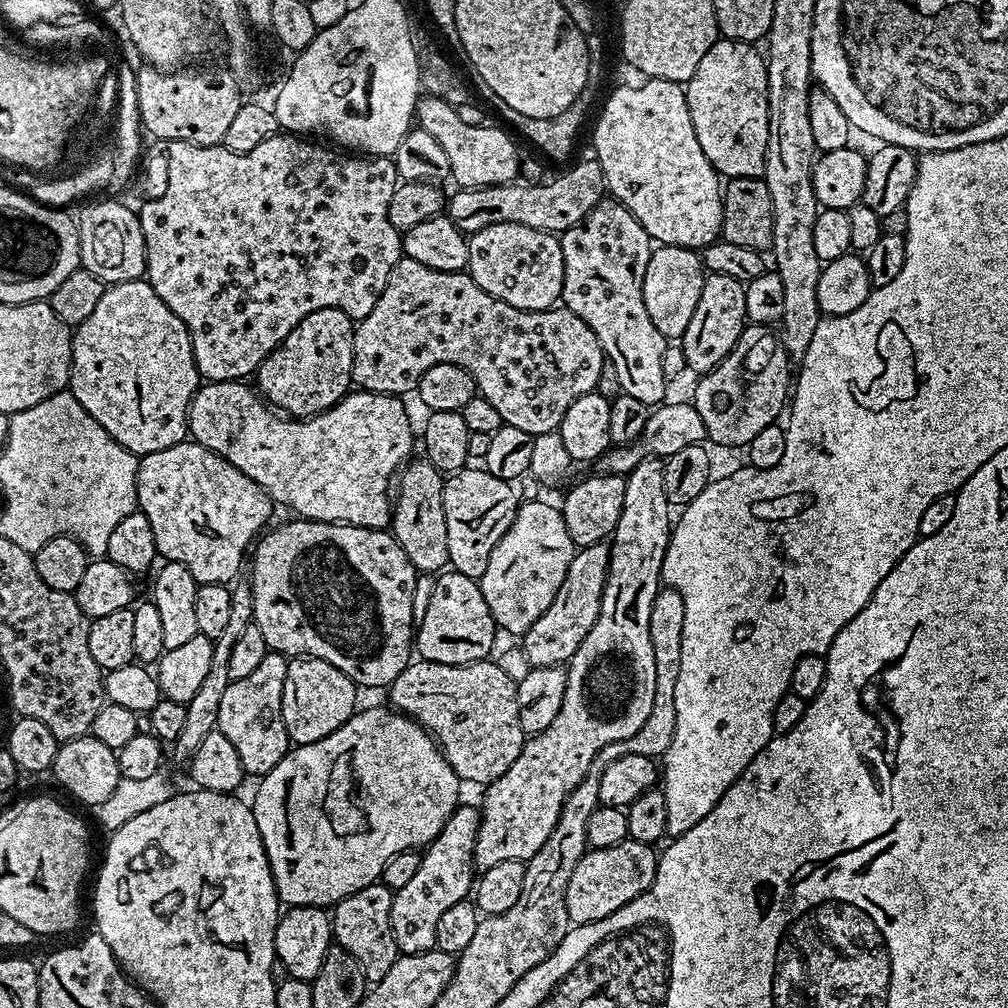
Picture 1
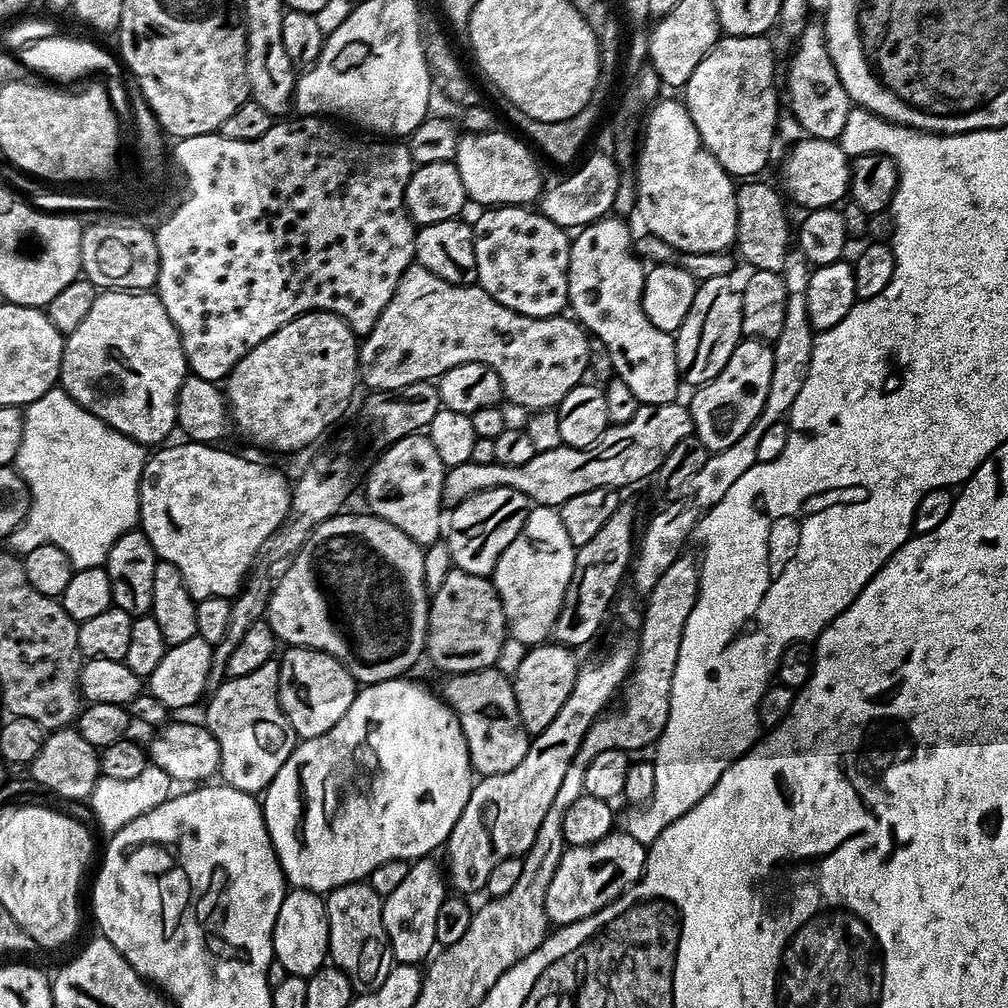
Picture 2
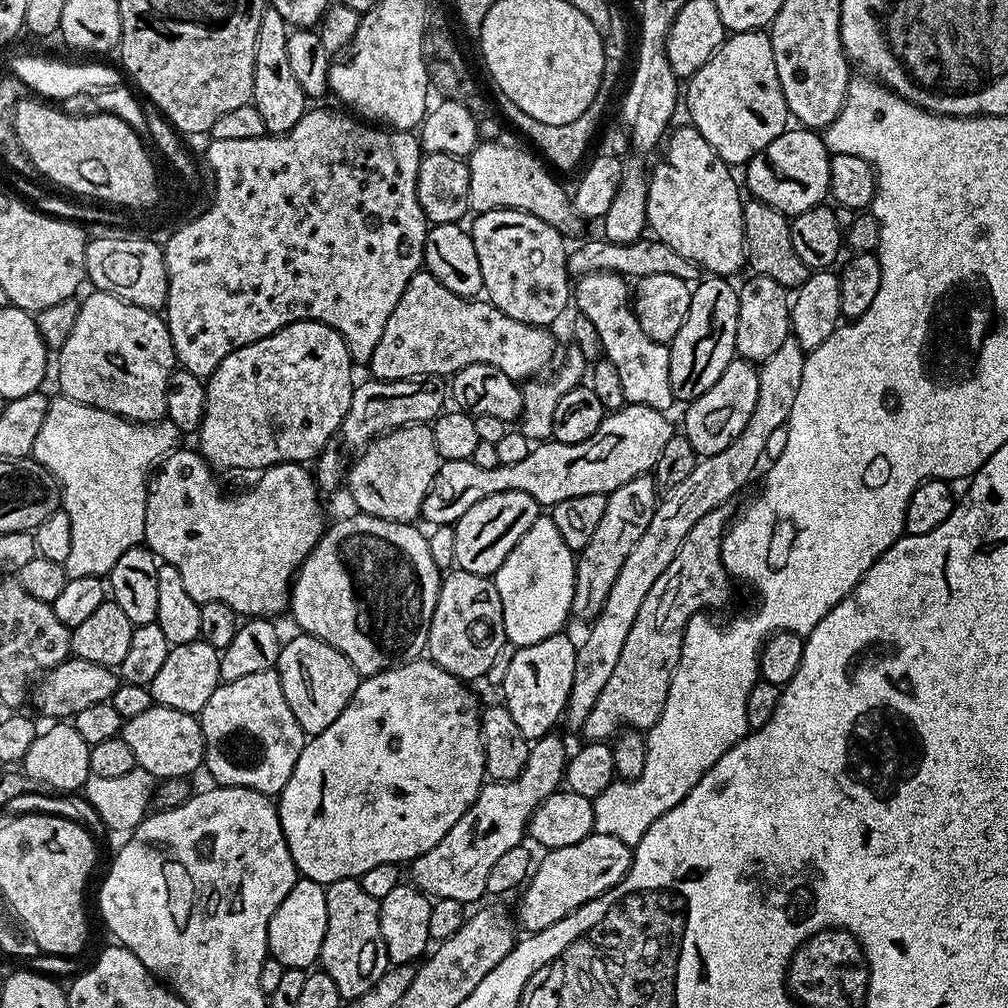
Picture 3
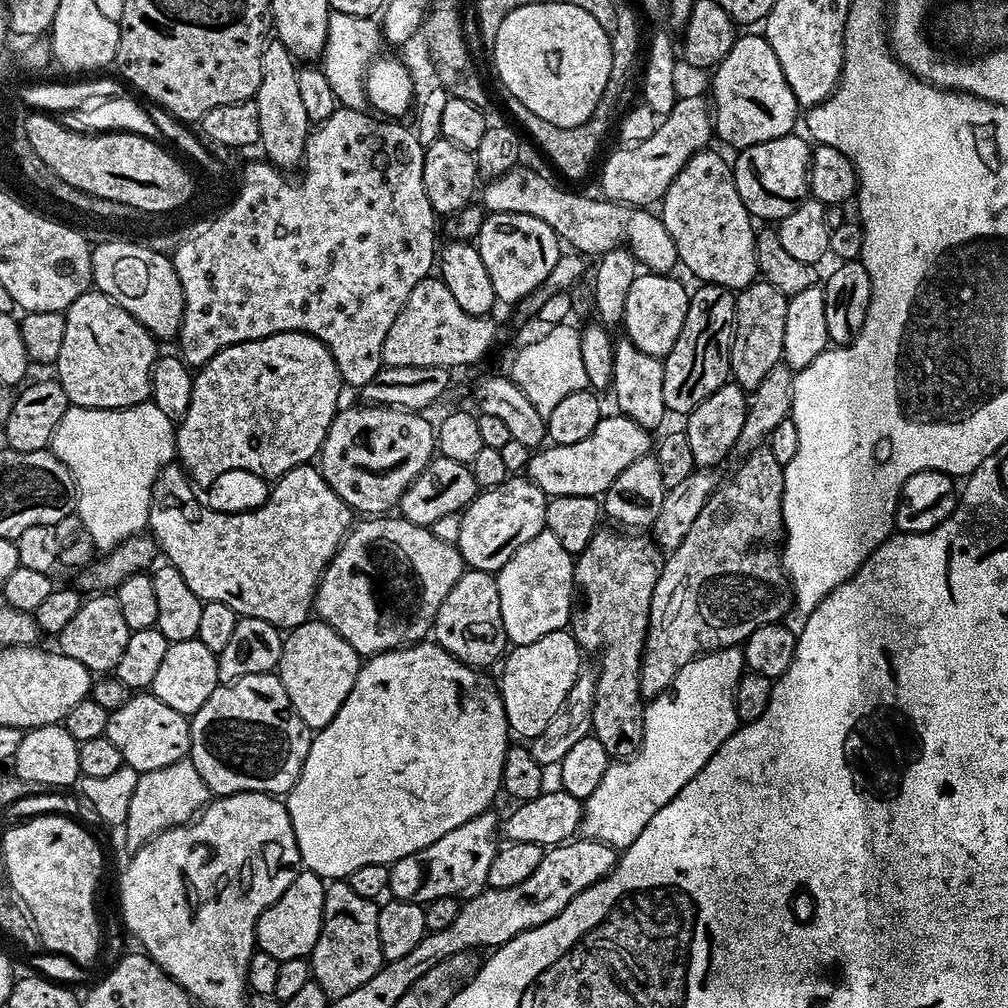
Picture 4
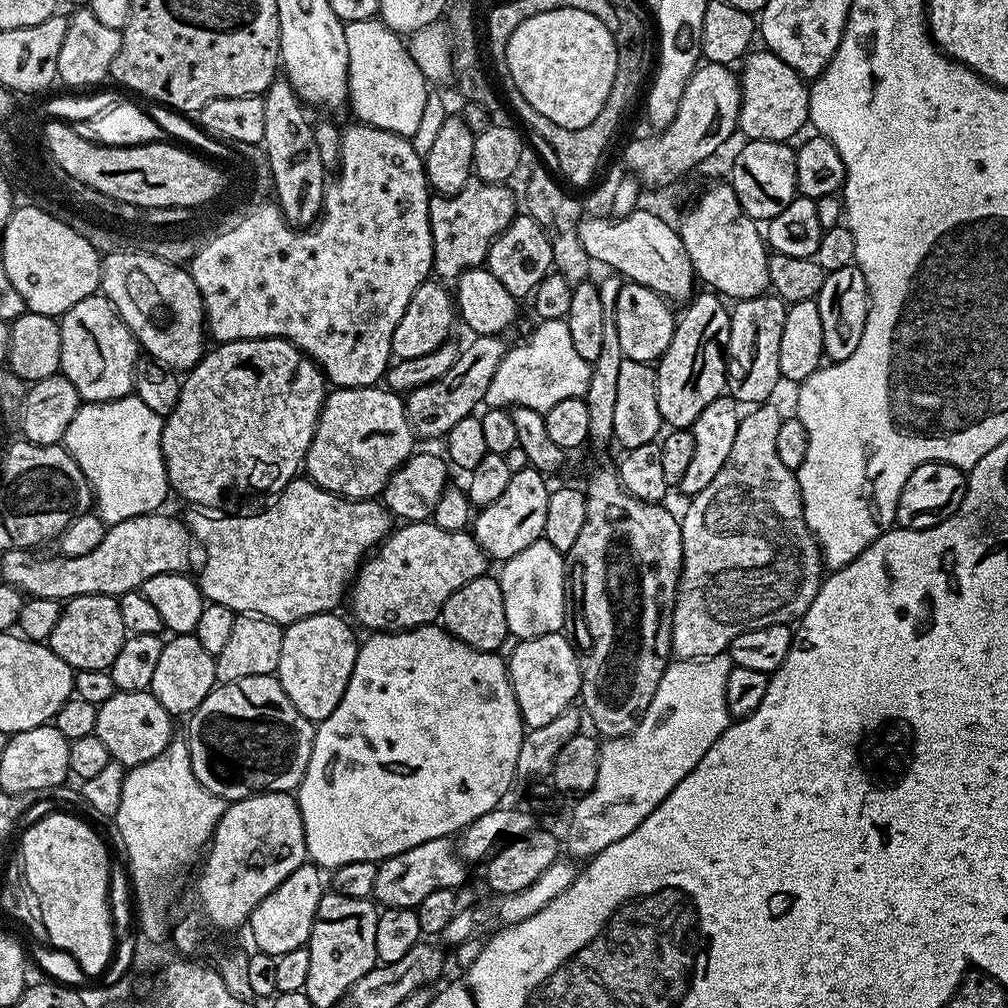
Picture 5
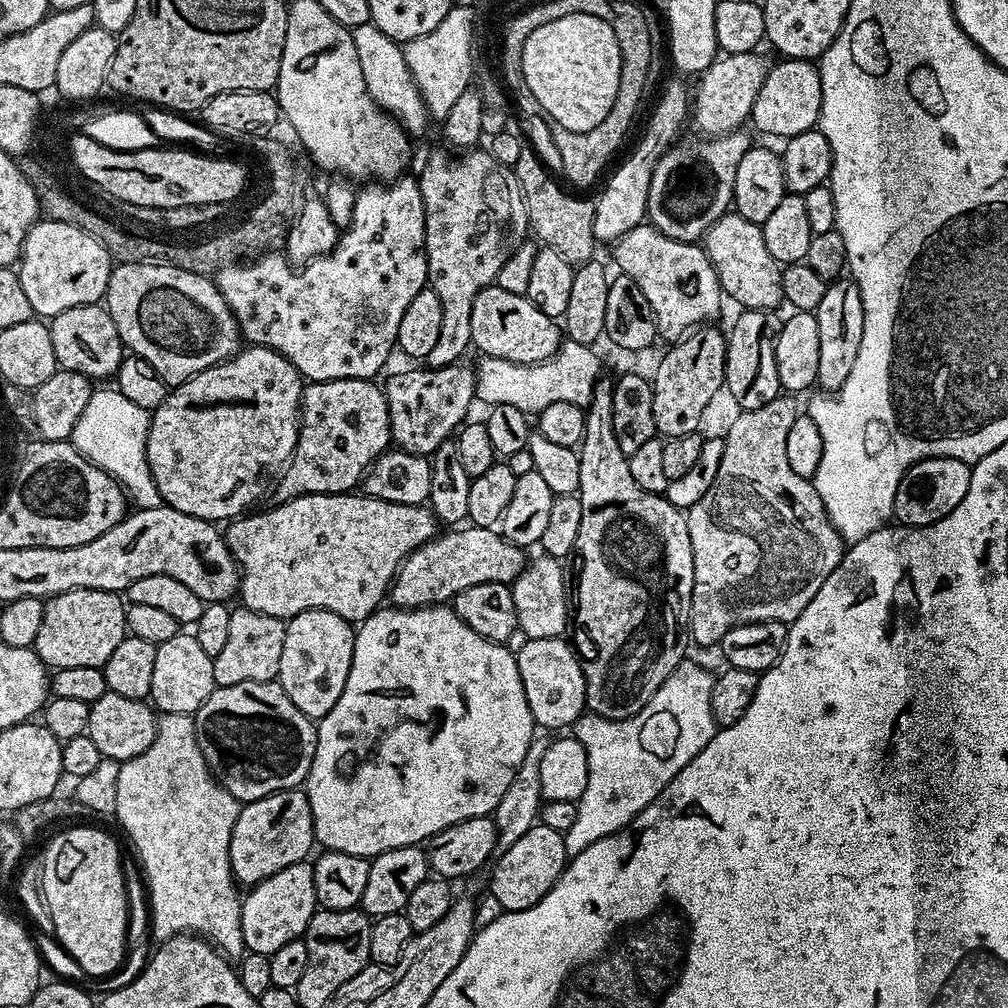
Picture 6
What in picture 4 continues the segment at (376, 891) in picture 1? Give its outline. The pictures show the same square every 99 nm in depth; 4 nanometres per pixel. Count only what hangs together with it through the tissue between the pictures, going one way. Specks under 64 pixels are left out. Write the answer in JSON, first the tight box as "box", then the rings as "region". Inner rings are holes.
{"box":[310,879,385,1000],"region":[[[347,879],[333,880],[325,887],[322,930],[310,957],[310,976],[329,1000],[337,1000],[350,994],[350,990],[358,990],[358,986],[370,982],[385,963],[378,942],[379,913],[377,901],[362,898],[362,894],[350,890]]]}

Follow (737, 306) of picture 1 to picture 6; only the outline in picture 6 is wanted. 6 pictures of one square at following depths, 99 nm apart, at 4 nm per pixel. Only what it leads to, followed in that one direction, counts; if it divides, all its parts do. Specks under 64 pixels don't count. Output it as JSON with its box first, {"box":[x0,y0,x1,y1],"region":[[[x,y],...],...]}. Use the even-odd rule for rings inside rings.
{"box":[650,326,726,437],"region":[[[700,326],[689,331],[683,338],[675,341],[672,348],[660,360],[656,377],[650,383],[654,394],[654,422],[661,437],[681,436],[697,431],[704,411],[712,404],[712,399],[725,387],[724,354],[726,336],[712,326]]]}

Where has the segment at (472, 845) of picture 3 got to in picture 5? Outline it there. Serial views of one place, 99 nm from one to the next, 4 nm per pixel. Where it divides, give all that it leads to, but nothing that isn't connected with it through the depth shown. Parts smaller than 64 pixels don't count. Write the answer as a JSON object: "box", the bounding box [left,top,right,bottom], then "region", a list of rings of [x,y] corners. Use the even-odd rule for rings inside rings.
{"box":[372,838,466,909],"region":[[[434,838],[430,842],[422,842],[418,846],[406,850],[402,854],[394,854],[388,860],[379,861],[372,896],[375,903],[384,908],[416,909],[422,902],[422,898],[427,898],[433,890],[459,889],[459,884],[464,880],[464,871],[466,871],[466,865],[460,858],[457,845],[448,838]]]}

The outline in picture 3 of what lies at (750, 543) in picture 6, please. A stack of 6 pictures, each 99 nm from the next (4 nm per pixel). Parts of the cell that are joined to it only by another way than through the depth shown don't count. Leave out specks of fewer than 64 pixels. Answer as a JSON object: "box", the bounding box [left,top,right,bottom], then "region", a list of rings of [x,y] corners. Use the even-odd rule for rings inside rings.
{"box":[582,506,733,742],"region":[[[721,506],[702,514],[694,522],[694,530],[686,534],[686,542],[678,550],[674,562],[666,566],[662,578],[654,582],[630,634],[626,634],[626,646],[618,654],[614,674],[606,681],[590,718],[582,729],[583,739],[588,742],[608,742],[621,730],[647,730],[653,728],[666,706],[670,694],[670,682],[680,661],[684,631],[692,616],[699,616],[704,608],[720,608],[732,596],[733,577],[724,568],[720,556],[720,542],[730,523],[729,509]]]}

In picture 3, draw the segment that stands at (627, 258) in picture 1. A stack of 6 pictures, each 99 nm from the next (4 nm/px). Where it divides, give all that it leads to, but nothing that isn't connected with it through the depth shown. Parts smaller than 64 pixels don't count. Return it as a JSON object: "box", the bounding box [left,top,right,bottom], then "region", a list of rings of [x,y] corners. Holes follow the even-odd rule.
{"box":[574,272,674,413],"region":[[[617,272],[592,273],[577,279],[574,284],[574,308],[581,316],[590,318],[602,338],[603,355],[614,362],[618,378],[622,378],[622,394],[629,404],[650,406],[662,413],[674,404],[670,386],[669,345],[658,342],[642,330],[636,317],[630,284]],[[629,285],[629,288],[628,288]]]}

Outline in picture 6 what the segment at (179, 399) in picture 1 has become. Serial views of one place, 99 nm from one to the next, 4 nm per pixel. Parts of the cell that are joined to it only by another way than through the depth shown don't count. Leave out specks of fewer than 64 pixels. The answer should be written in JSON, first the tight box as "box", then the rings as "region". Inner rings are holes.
{"box":[50,303,126,382],"region":[[[103,303],[74,306],[51,317],[50,338],[54,342],[56,363],[64,372],[80,372],[96,382],[100,382],[103,376],[115,377],[118,366],[126,355],[118,326],[114,326],[114,318],[110,318]]]}

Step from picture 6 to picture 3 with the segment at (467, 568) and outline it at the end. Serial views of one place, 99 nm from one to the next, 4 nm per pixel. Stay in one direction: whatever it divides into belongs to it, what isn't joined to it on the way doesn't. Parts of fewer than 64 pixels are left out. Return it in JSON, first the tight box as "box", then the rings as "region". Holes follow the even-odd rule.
{"box":[290,514,442,677],"region":[[[355,514],[340,520],[337,524],[329,523],[320,535],[320,540],[314,546],[312,553],[304,559],[300,565],[300,571],[296,573],[290,585],[290,613],[296,619],[296,624],[301,633],[317,636],[322,642],[334,646],[354,666],[354,670],[360,673],[361,677],[373,676],[387,668],[394,668],[397,664],[404,664],[408,660],[415,660],[425,655],[428,646],[428,631],[434,614],[434,606],[438,602],[440,593],[440,581],[442,569],[434,562],[434,554],[430,554],[427,535],[419,532],[415,523],[403,524],[397,520],[383,520],[377,516],[366,516]]]}

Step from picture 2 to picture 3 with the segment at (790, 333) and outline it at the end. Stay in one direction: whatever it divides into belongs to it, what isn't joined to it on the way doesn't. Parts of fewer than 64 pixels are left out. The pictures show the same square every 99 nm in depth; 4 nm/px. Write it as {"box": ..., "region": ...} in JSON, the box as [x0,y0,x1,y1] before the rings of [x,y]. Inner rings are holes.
{"box":[562,334,805,730],"region":[[[790,334],[786,338],[786,342],[782,342],[782,346],[778,346],[778,350],[774,350],[774,354],[770,354],[770,358],[766,358],[759,365],[758,406],[754,406],[754,414],[750,414],[750,422],[746,422],[742,434],[738,434],[738,438],[734,438],[734,442],[730,442],[730,446],[726,446],[726,450],[722,450],[722,454],[697,459],[694,471],[679,486],[671,488],[665,495],[668,496],[665,500],[663,497],[657,503],[654,518],[650,518],[650,526],[646,526],[646,534],[642,534],[642,538],[638,538],[638,546],[634,546],[634,550],[630,550],[626,562],[622,562],[622,570],[618,570],[618,578],[614,578],[614,586],[610,586],[610,594],[606,598],[602,610],[597,614],[596,619],[591,621],[589,628],[592,629],[589,630],[588,637],[584,641],[582,639],[579,641],[574,658],[574,682],[570,686],[570,698],[562,717],[565,725],[568,723],[570,727],[580,730],[583,729],[586,718],[590,718],[590,710],[594,710],[594,702],[598,702],[598,694],[602,694],[606,681],[610,679],[610,674],[614,674],[618,654],[622,654],[622,646],[626,646],[626,634],[630,634],[630,626],[634,626],[634,618],[638,618],[638,610],[642,610],[642,602],[646,602],[646,594],[650,594],[654,582],[658,582],[658,578],[662,578],[666,566],[670,566],[670,562],[674,562],[682,542],[686,542],[686,534],[690,534],[690,530],[694,530],[694,522],[698,522],[698,518],[702,518],[702,514],[710,514],[710,510],[727,505],[729,503],[727,500],[735,492],[742,491],[744,483],[755,474],[760,460],[765,459],[764,451],[770,433],[785,427],[790,410],[794,410],[794,398],[798,398],[798,386],[802,386],[805,359],[804,349],[800,347],[795,336]]]}

